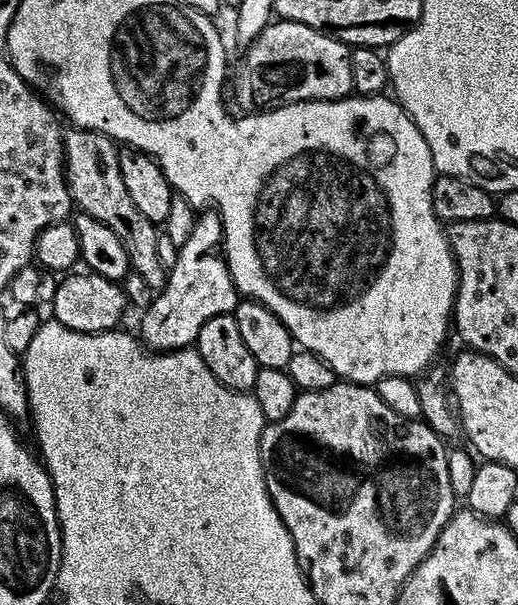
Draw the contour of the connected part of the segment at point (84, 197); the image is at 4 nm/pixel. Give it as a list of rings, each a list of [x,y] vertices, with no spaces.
[[[77,127],[71,128],[65,134],[64,144],[66,182],[70,188],[71,202],[81,212],[104,223],[104,227],[109,227],[116,235],[116,239],[124,243],[131,270],[140,274],[155,291],[162,289],[166,286],[168,271],[164,263],[160,263],[160,255],[156,255],[156,239],[160,229],[155,222],[144,219],[144,215],[140,215],[136,203],[132,203],[132,198],[124,188],[124,178],[120,175],[119,146],[102,133],[93,133],[90,129]]]

